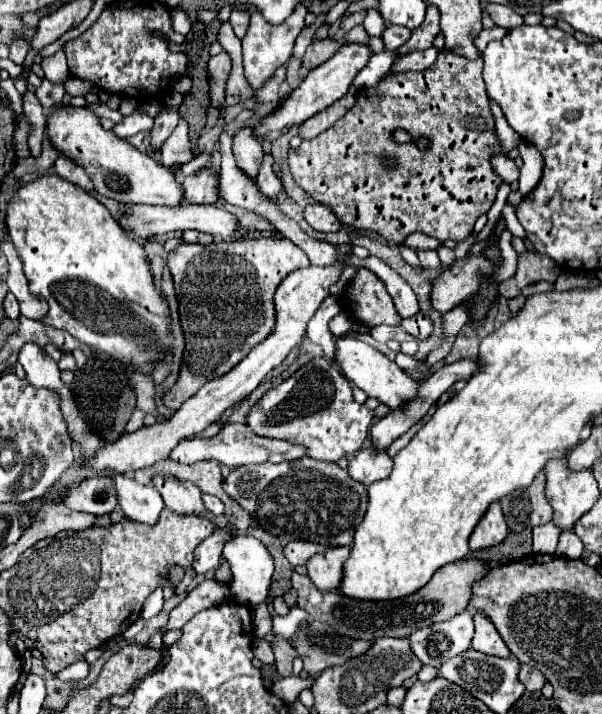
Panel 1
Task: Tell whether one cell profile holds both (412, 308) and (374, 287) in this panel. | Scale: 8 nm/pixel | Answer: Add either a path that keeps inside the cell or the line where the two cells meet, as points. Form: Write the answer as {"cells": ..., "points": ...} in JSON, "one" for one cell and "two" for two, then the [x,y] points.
{"cells":"two","points":[[358,268],[366,267],[383,280],[387,291],[390,292],[393,298],[395,309],[402,320]]}

